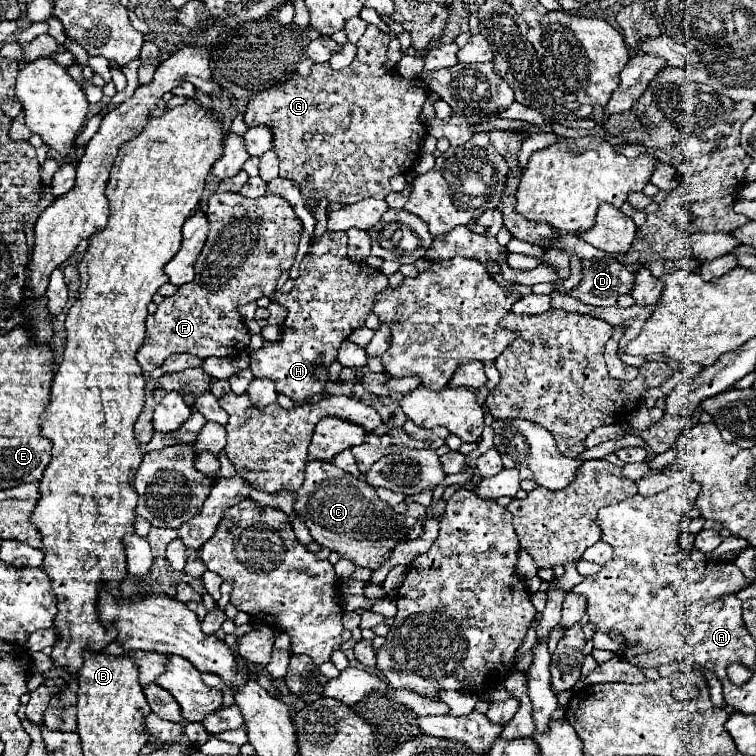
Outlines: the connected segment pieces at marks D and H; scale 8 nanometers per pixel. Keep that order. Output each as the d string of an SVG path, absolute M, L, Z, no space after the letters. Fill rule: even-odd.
M616 258L582 260L582 280L568 292L572 298L592 306L614 306L620 294L630 294L634 276Z
M346 232L324 234L300 262L300 276L292 292L269 296L270 300L286 306L288 318L282 324L280 340L264 340L264 346L250 354L252 374L256 378L270 378L278 394L296 402L320 394L324 382L328 382L328 368L336 360L340 342L364 326L376 294L386 288L388 278L379 269L348 260Z

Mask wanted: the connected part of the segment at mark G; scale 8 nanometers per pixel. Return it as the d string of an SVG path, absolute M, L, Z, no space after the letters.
M368 24L356 44L358 52L354 62L344 70L332 70L328 62L314 64L308 78L294 74L286 82L252 96L244 114L246 124L272 126L274 152L280 160L280 176L298 182L304 198L326 198L328 202L338 204L354 204L364 198L384 200L392 192L390 178L394 174L406 174L416 164L420 142L426 136L426 126L418 120L418 114L428 98L428 88L420 78L406 80L396 72L384 70L388 42L388 34L380 32L374 24Z

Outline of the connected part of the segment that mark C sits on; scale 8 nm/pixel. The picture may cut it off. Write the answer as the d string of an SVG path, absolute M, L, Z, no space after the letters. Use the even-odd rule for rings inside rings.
M310 460L306 464L306 480L298 490L294 510L302 514L304 524L320 546L338 550L356 566L370 570L378 568L408 532L408 528L396 520L394 508L384 504L366 480L356 480L348 472L324 460Z

